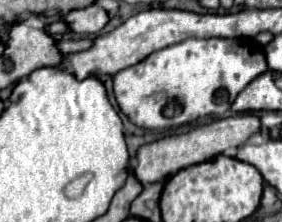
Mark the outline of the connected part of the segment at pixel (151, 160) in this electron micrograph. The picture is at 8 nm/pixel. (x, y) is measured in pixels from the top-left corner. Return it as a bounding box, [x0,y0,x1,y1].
[135,114,261,184]

